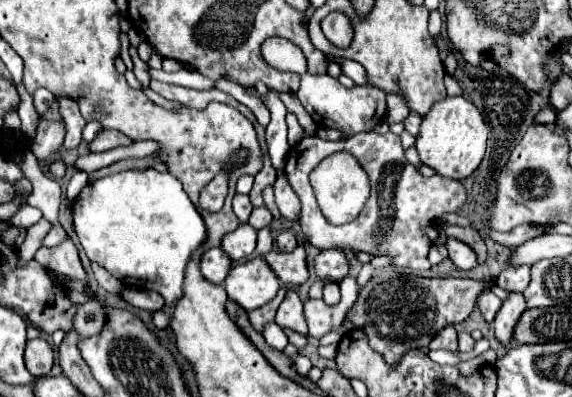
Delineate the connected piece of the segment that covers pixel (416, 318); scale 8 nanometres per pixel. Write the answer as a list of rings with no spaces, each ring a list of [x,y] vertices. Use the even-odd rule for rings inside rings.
[[[384,269],[380,273],[376,273],[366,287],[360,291],[358,301],[354,303],[354,307],[348,311],[348,317],[352,319],[354,327],[362,329],[368,335],[370,347],[378,353],[382,353],[382,357],[394,365],[400,361],[400,357],[408,351],[408,349],[422,349],[428,351],[428,343],[430,339],[446,325],[450,323],[458,323],[464,321],[464,317],[468,317],[472,313],[474,301],[478,297],[480,291],[484,291],[488,285],[494,283],[494,277],[490,281],[480,281],[480,279],[460,279],[460,277],[432,277],[432,279],[424,279],[424,277],[414,277],[414,275],[400,275],[394,269]]]

